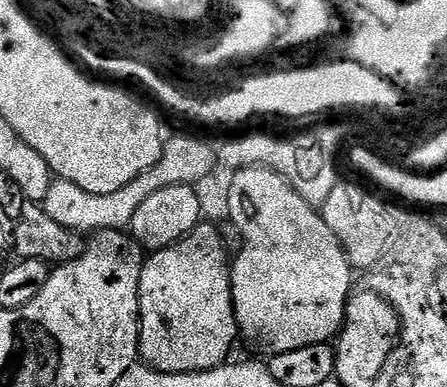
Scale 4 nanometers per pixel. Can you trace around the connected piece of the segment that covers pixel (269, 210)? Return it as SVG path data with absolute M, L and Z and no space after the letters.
M242 168L233 176L236 177L228 188L227 215L241 234L241 244L230 264L232 301L239 335L243 339L245 336L268 358L286 354L286 350L302 350L302 346L335 341L344 327L344 312L348 309L348 296L352 293L354 269L344 257L330 226L326 226L323 215L305 202L287 180L269 168Z

